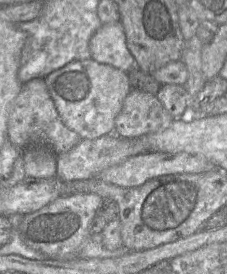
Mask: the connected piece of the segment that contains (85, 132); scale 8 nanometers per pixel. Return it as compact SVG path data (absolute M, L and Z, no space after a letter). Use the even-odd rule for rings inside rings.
M91 58L70 62L44 80L62 122L81 139L98 139L112 134L115 119L132 89L128 73Z

